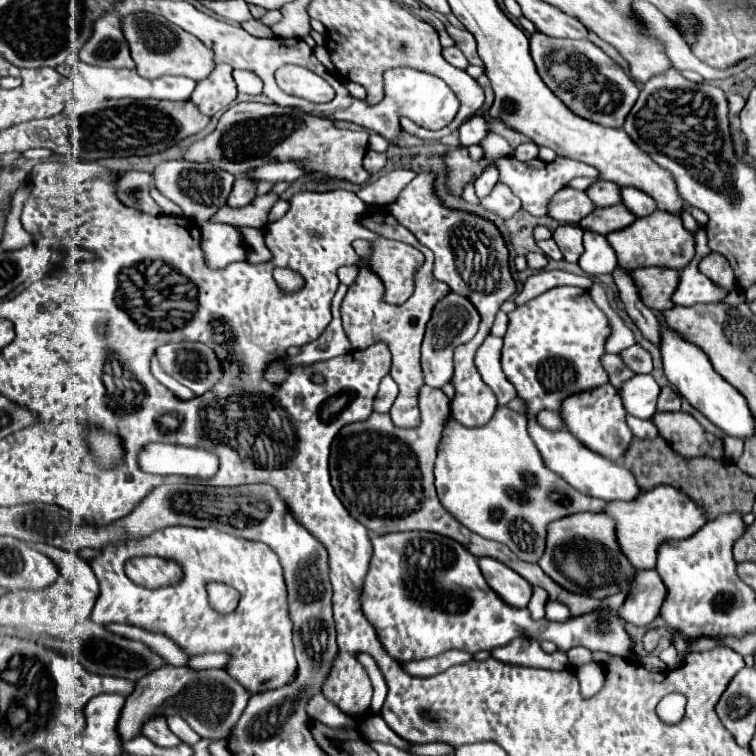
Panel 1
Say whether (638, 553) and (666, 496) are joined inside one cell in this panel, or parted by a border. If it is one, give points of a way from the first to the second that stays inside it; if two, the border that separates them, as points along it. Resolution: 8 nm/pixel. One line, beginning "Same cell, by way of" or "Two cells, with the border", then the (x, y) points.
Same cell, by way of (640, 534), (662, 507)

